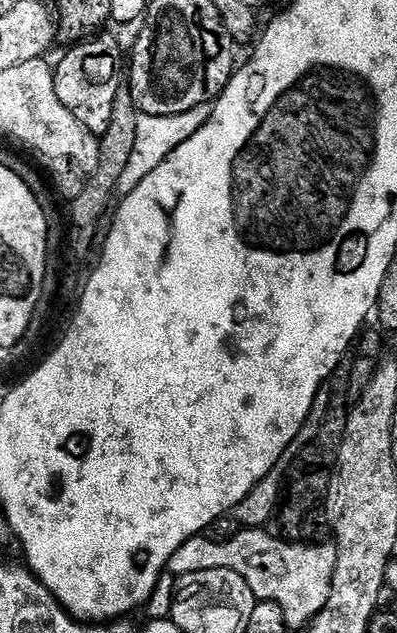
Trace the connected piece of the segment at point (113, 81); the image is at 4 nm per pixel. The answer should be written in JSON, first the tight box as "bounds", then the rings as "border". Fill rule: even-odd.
{"bounds":[53,34,123,136],"border":[[[98,34],[92,39],[85,40],[70,46],[69,51],[58,63],[55,63],[53,80],[55,93],[59,93],[59,101],[75,113],[75,117],[92,135],[102,136],[111,124],[112,110],[114,108],[115,93],[123,84],[123,71],[117,68],[121,59],[121,47],[113,35]]]}

